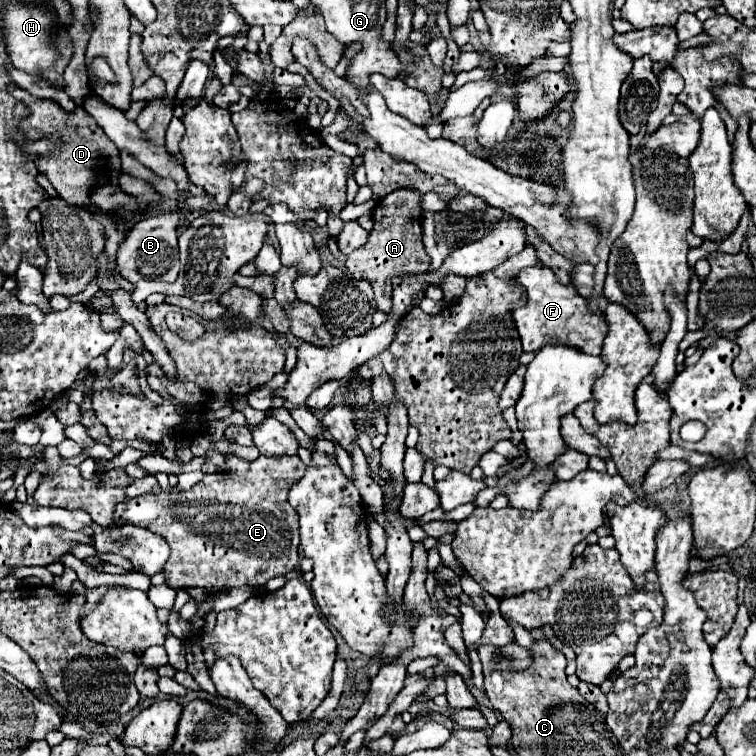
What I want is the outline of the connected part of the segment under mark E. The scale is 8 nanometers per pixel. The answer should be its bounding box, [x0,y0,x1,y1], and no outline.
[116,455,306,595]

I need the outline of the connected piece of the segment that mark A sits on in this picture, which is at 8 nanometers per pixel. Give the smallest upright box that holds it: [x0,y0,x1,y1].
[346,189,430,313]

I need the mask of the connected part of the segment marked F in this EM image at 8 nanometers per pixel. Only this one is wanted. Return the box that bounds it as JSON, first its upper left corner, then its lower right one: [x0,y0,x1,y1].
[514,267,608,355]

